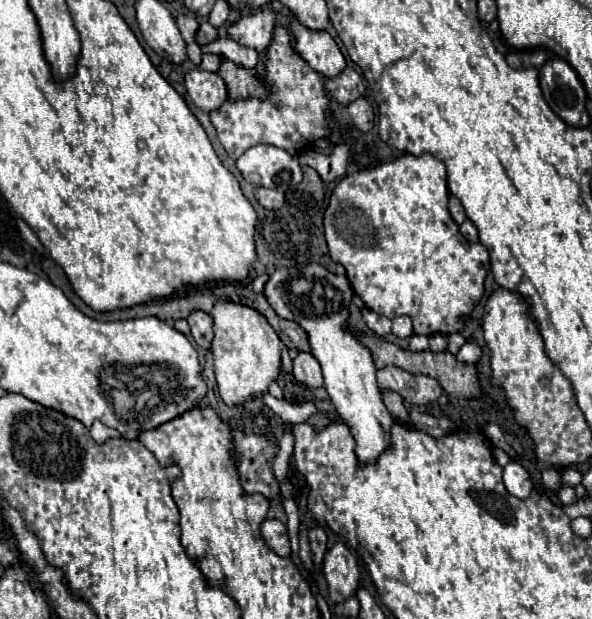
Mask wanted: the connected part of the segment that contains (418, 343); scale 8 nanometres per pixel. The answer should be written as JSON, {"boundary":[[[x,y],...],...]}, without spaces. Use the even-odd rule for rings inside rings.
{"boundary":[[[413,334],[410,337],[408,350],[419,352],[419,350],[429,350],[429,338],[421,336],[421,334]]]}

